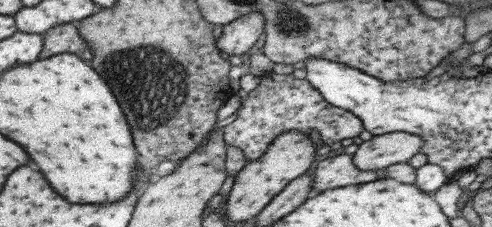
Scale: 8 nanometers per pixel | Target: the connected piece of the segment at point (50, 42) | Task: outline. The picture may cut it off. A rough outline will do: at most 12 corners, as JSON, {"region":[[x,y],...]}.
{"region":[[76,23],[49,29],[40,59],[61,53],[91,59]]}

